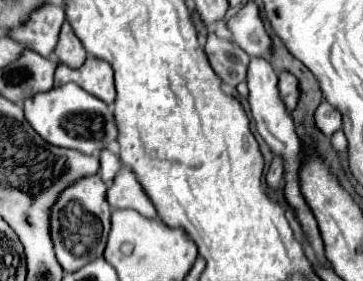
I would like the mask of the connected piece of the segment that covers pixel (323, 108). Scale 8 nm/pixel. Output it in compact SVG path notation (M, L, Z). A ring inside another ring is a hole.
M323 100L315 112L315 124L319 126L319 130L323 134L331 136L333 132L337 132L343 126L343 116L337 108L333 108L327 100Z

